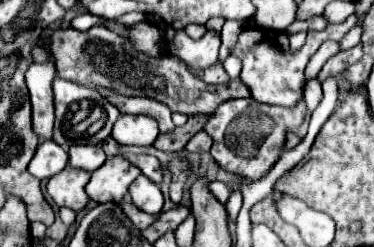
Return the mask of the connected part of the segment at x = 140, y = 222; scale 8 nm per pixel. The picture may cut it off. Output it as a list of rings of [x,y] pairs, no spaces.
[[[132,202],[122,204],[122,210],[128,214],[128,218],[134,222],[134,226],[136,226],[138,230],[146,230],[146,228],[152,226],[152,224],[156,222],[156,218],[158,218],[158,214],[146,214],[146,212],[142,212],[138,206],[134,206]]]

